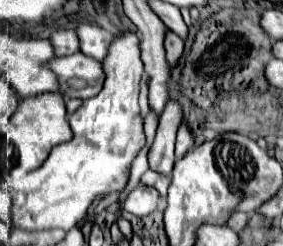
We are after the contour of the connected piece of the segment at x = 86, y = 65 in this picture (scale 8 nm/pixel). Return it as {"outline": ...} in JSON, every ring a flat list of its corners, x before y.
{"outline":[[75,53,71,57,57,57,51,61,51,69,57,73,61,83,61,95,65,99,79,97,89,99,97,95,105,81,105,71,101,61,89,55]]}

